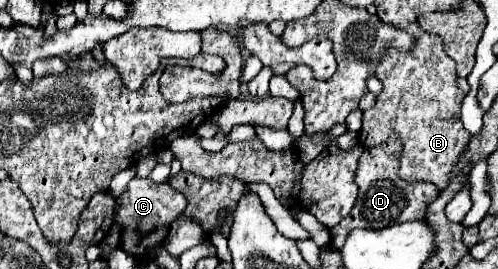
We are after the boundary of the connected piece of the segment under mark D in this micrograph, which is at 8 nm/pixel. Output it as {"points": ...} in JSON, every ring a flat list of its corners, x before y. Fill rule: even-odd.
{"points":[[392,137,390,141,386,141,380,147,366,147,360,155,358,161,358,169,356,169,356,185,358,185,358,199,356,205,352,207,352,211,348,213,346,219,342,219,336,227,330,229,332,235,332,245,338,249,342,247,346,235,356,229,356,227,364,227,364,229,384,229,388,225,396,225,396,223,404,223,404,221,416,221,424,217,426,205,432,203,438,197,438,189,428,183,428,181,416,181,416,183,406,183,402,179,396,177,396,155,388,155,388,143,396,143,396,137]]}

